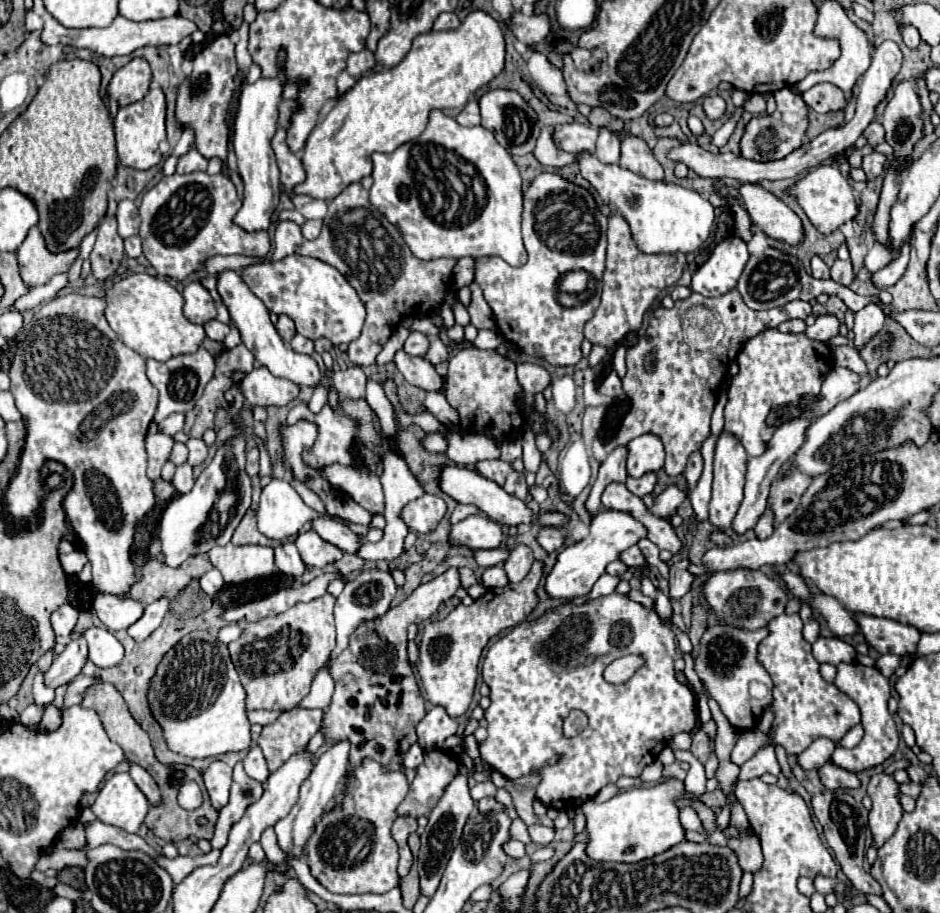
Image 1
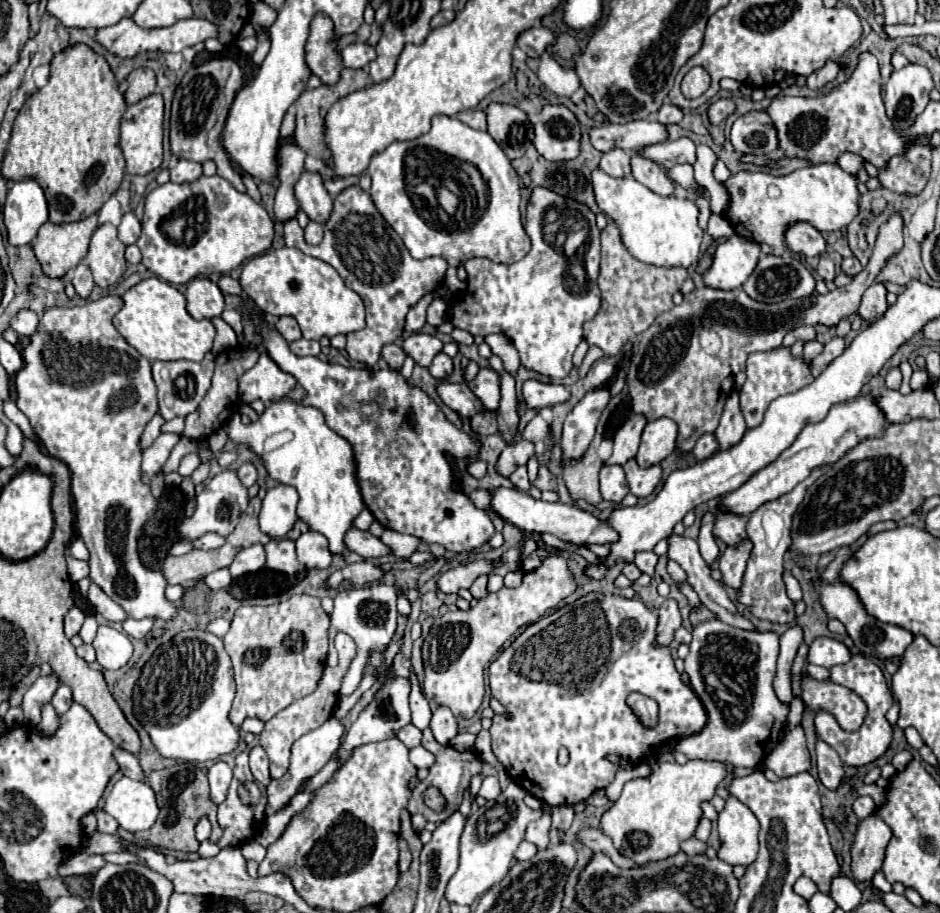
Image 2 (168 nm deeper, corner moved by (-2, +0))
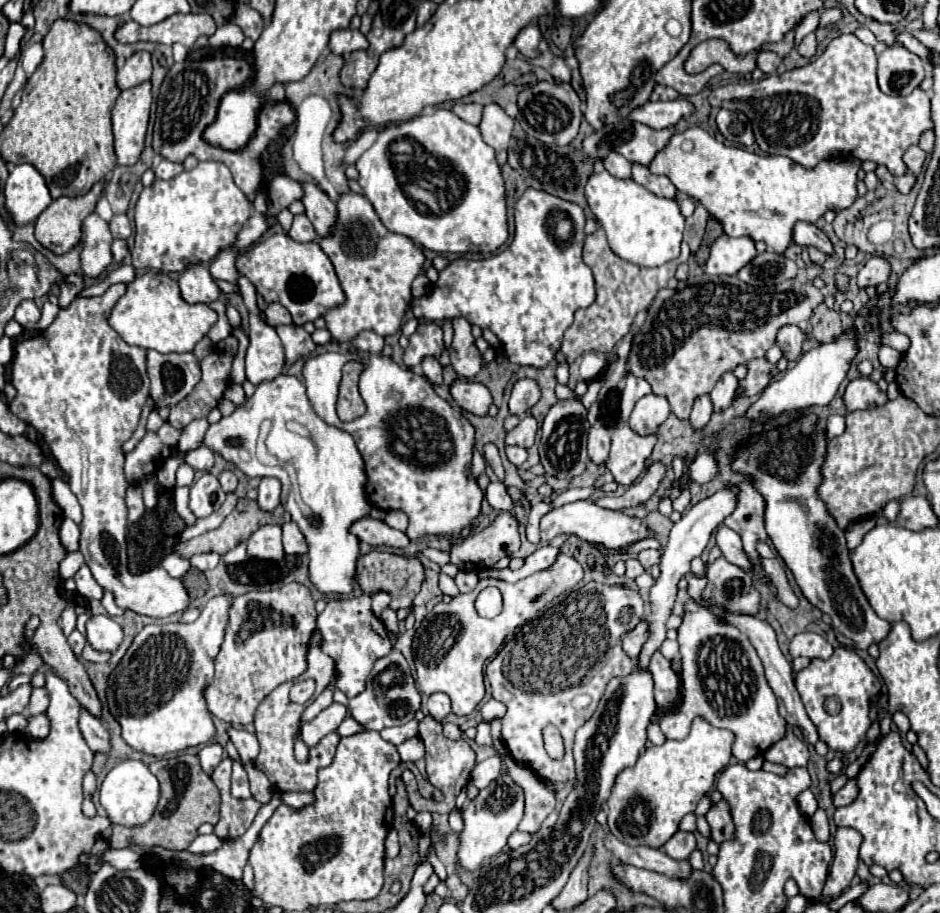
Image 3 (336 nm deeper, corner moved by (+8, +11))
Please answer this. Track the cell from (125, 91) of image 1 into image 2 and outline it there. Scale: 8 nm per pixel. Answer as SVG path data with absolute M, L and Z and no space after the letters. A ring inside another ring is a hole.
M136 68L126 78L128 90L124 94L126 104L136 104L156 90L156 76L150 68Z

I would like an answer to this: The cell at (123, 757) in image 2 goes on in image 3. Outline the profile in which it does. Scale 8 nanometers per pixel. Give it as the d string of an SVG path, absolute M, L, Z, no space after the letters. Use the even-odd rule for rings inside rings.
M80 707L78 727L80 727L80 731L82 731L82 737L86 739L86 745L88 745L92 751L108 753L108 749L110 749L108 731L106 731L104 725L100 723L100 719L96 719L94 715L90 715L90 711L86 711L84 707Z

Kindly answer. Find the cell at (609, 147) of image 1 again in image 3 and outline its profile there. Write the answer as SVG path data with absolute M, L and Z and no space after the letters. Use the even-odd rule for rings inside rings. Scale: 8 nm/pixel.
M612 151L606 159L604 159L604 167L610 175L614 175L616 179L630 179L630 167L632 163L626 161L622 155L618 155L616 151Z

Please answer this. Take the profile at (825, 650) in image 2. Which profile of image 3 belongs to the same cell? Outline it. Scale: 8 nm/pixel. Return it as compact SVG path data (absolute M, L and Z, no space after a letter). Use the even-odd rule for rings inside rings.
M798 633L790 641L790 655L792 657L808 657L808 659L828 659L832 655L832 645L818 633Z

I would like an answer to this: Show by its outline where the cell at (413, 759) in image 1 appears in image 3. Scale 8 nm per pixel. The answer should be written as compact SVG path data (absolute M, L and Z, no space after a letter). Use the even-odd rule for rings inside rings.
M420 737L408 739L398 747L398 753L400 753L402 761L418 761L424 757L424 743Z

